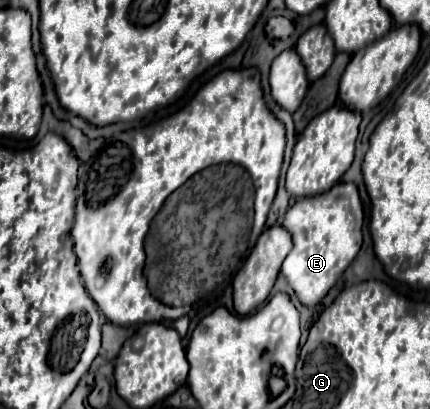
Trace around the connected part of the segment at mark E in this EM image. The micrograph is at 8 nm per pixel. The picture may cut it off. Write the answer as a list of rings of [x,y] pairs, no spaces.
[[[336,184],[326,194],[300,198],[284,216],[282,226],[292,234],[294,248],[282,264],[282,274],[298,300],[314,308],[338,282],[362,246],[362,202],[356,184]]]

